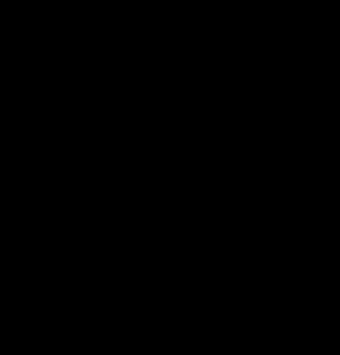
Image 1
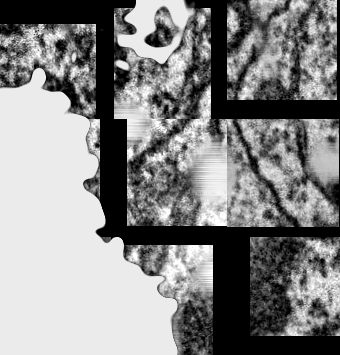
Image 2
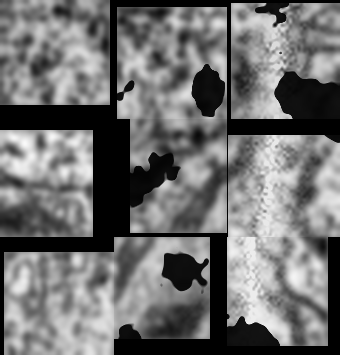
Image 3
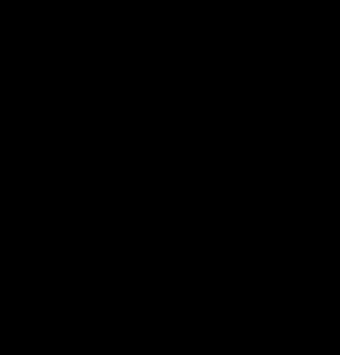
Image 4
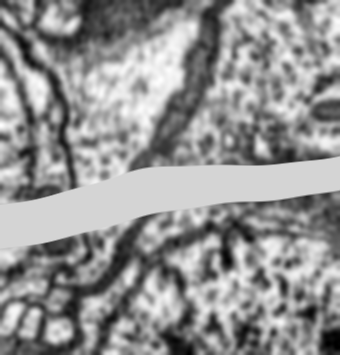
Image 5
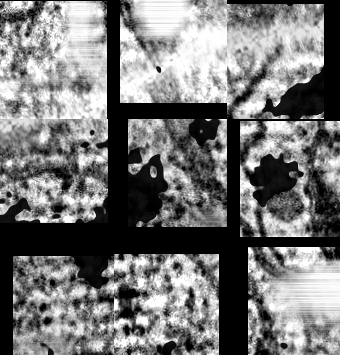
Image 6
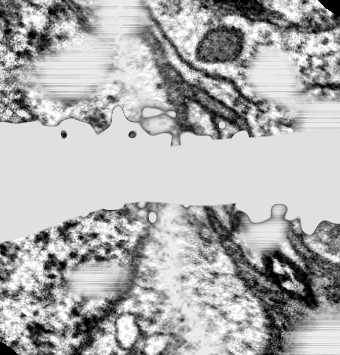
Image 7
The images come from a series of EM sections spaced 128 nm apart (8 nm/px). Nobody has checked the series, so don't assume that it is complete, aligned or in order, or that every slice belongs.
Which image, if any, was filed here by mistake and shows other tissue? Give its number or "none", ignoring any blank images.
none

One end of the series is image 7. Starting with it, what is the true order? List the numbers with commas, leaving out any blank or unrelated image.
7, 6, 3, 2, 5

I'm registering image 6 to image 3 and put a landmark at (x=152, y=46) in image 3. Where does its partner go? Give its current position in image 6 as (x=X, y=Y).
(x=128, y=347)

